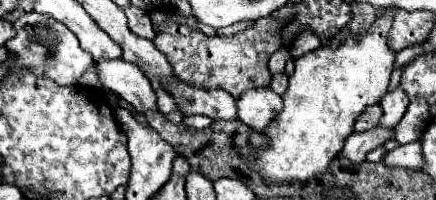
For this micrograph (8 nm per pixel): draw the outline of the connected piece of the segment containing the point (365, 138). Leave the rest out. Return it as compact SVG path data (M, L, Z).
M374 128L370 132L354 132L350 138L344 142L344 148L340 152L342 158L358 164L366 158L366 154L378 146L382 146L388 138L394 138L394 130L382 130Z

